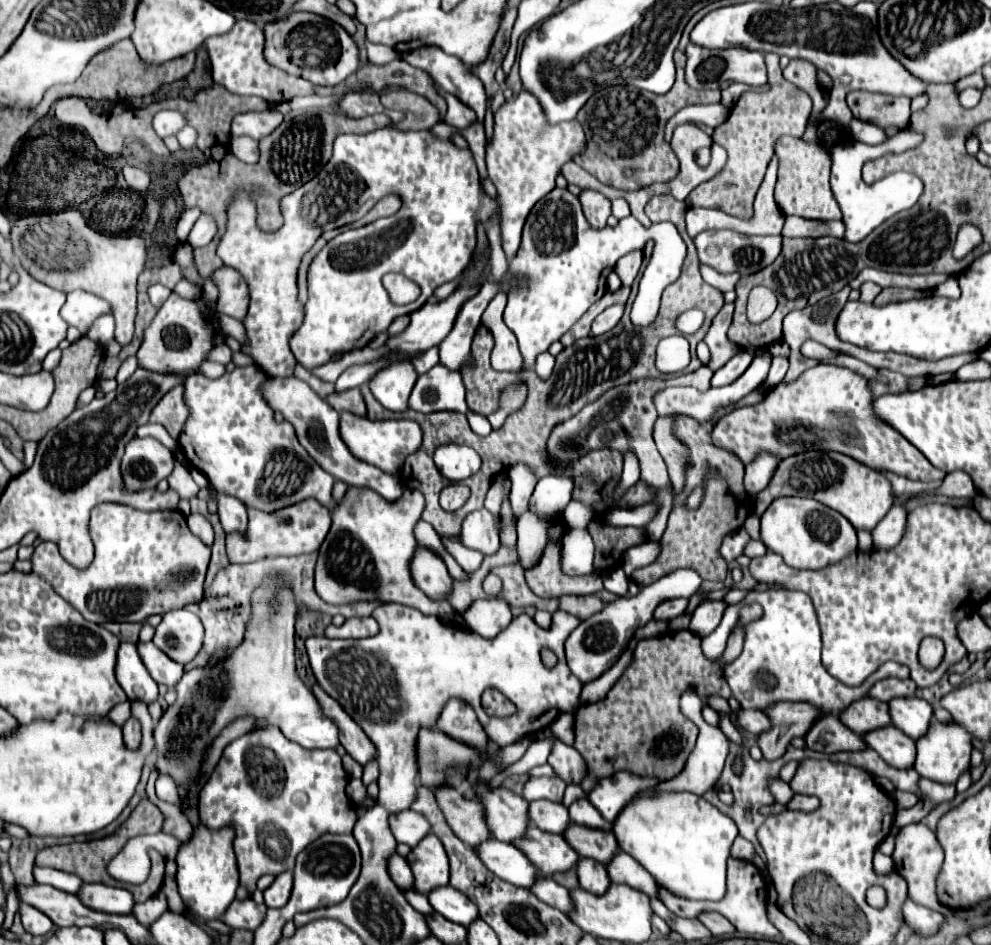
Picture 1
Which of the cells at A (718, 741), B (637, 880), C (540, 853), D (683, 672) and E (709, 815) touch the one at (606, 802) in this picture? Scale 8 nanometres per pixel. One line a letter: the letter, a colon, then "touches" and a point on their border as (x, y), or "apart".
A: touches (646, 789)
B: apart
C: apart
D: touches (628, 774)
E: touches (623, 810)

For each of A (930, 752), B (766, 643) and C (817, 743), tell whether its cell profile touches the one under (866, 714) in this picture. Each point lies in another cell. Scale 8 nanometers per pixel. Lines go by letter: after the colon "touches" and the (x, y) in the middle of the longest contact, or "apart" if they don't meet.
A: apart
B: touches (851, 704)
C: touches (847, 725)

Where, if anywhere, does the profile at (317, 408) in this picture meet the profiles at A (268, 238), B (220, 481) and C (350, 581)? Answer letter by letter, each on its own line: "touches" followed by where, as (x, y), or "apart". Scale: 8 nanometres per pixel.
A: touches (281, 377)
B: touches (307, 450)
C: touches (378, 493)

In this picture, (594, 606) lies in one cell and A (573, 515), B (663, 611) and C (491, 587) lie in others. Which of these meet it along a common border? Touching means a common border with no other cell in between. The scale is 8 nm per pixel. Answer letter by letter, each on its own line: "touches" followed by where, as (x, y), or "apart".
A: apart
B: apart
C: apart

